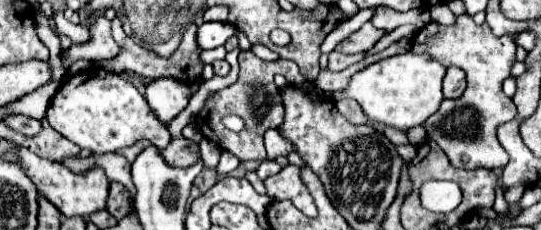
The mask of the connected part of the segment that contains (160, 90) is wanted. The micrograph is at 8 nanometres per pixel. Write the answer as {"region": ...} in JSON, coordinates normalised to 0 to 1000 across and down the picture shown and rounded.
{"region":[[[294,339],[275,357],[268,435],[287,478],[290,513],[316,530],[331,487],[338,487],[353,435],[353,383],[323,339]]]}

